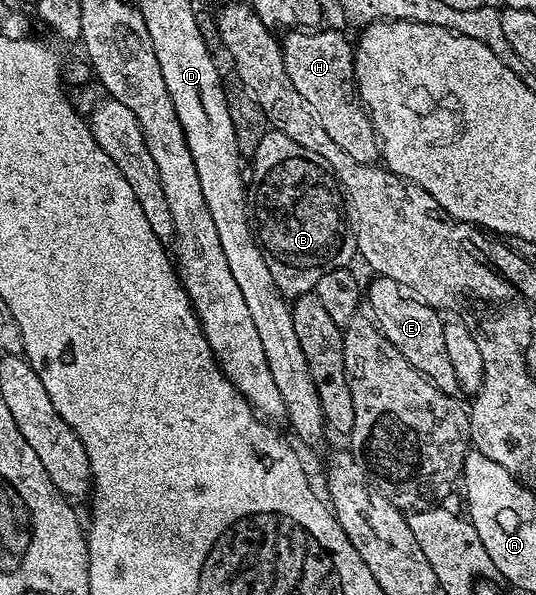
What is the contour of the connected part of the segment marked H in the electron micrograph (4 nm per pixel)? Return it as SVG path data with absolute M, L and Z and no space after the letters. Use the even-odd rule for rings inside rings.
M325 29L290 31L281 38L288 79L292 79L292 87L304 95L304 103L308 103L320 127L324 127L328 139L332 139L332 143L336 143L336 147L342 148L346 154L352 155L356 163L373 165L379 160L380 146L370 114L362 104L358 87L354 84L354 49L351 42L350 45L346 42L344 34Z

